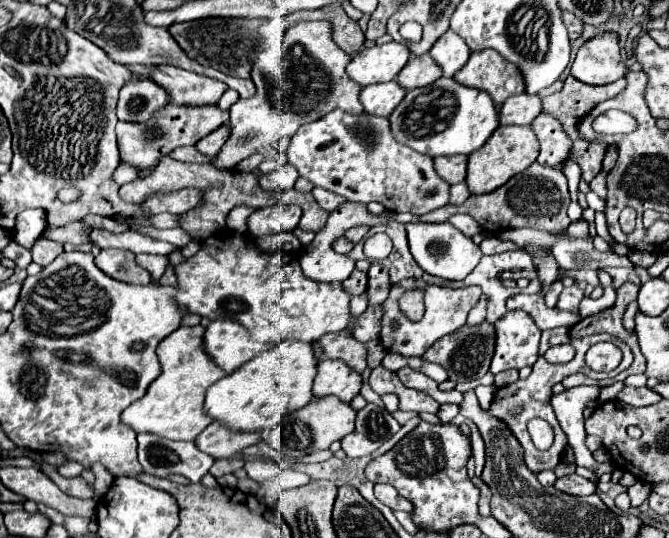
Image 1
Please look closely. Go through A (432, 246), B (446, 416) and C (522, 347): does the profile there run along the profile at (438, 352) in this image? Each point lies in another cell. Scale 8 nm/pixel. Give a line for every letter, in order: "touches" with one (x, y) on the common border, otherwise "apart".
A: apart
B: apart
C: touches (494, 347)

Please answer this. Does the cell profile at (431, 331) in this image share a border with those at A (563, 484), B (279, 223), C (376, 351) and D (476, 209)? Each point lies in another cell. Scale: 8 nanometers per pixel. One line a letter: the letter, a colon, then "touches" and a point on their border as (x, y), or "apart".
A: apart
B: apart
C: touches (383, 345)
D: apart

